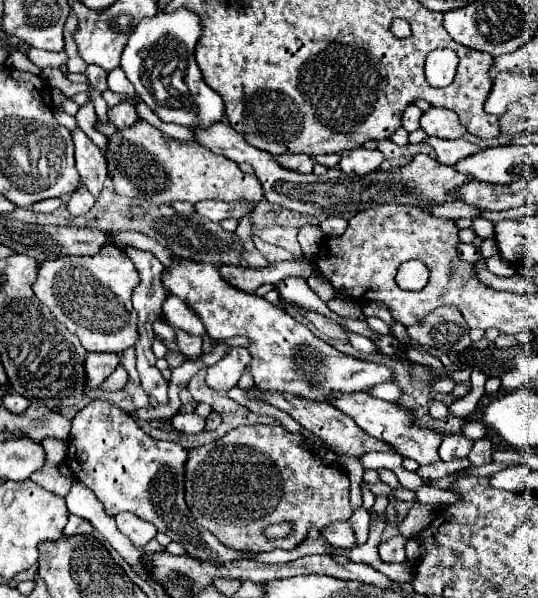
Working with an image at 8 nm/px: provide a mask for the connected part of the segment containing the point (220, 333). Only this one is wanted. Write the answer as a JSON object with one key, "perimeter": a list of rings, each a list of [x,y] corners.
{"perimeter":[[[182,259],[180,265],[170,267],[164,277],[164,287],[170,295],[184,299],[204,321],[212,339],[226,341],[244,335],[250,339],[250,365],[254,387],[272,393],[292,393],[306,401],[328,401],[332,393],[364,393],[378,383],[394,379],[388,365],[378,365],[350,357],[332,345],[318,339],[306,325],[298,323],[284,309],[268,303],[264,297],[240,291],[220,277],[218,267],[208,263],[194,263]]]}

